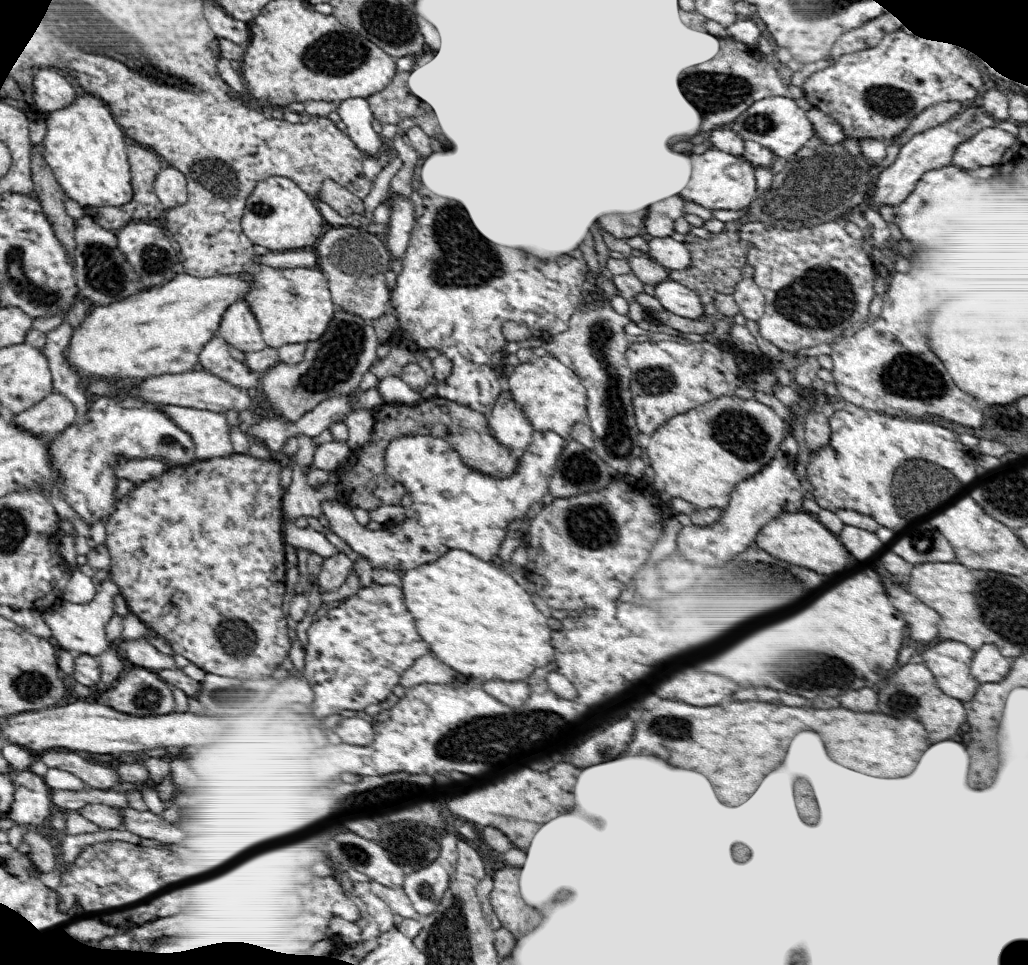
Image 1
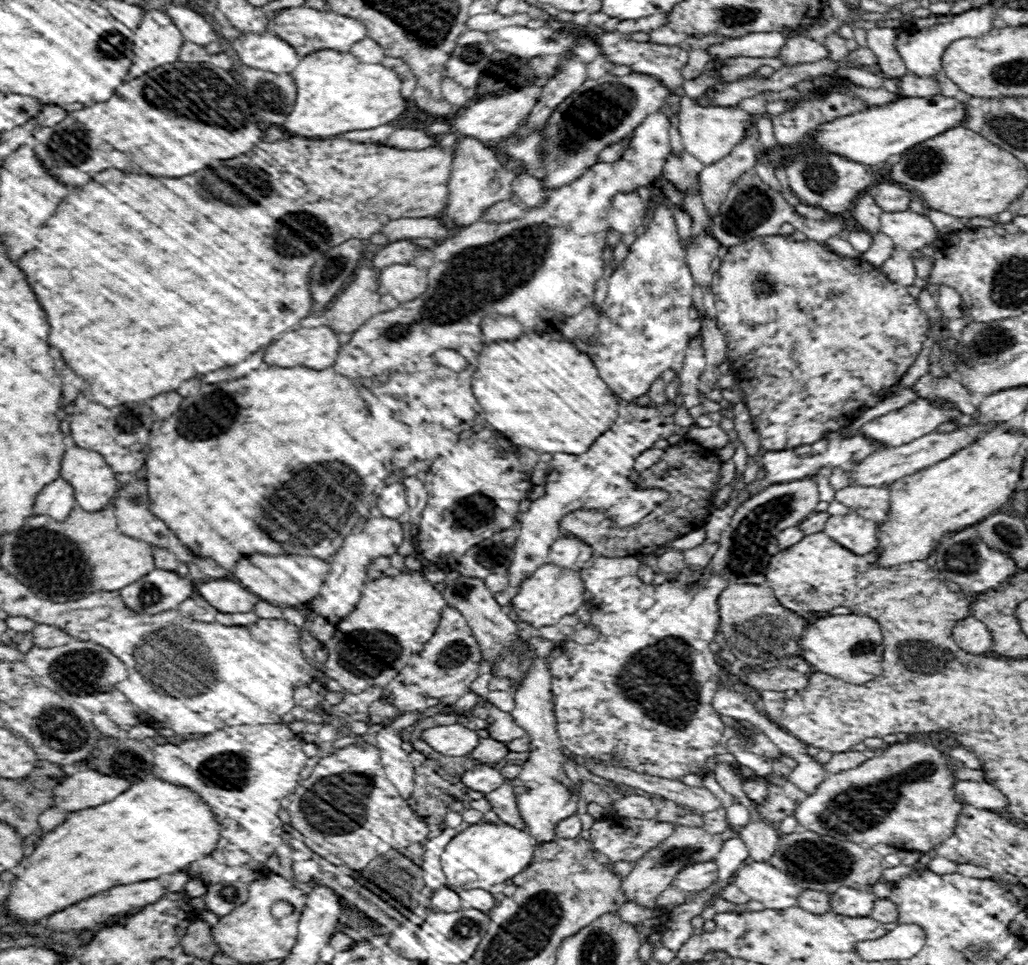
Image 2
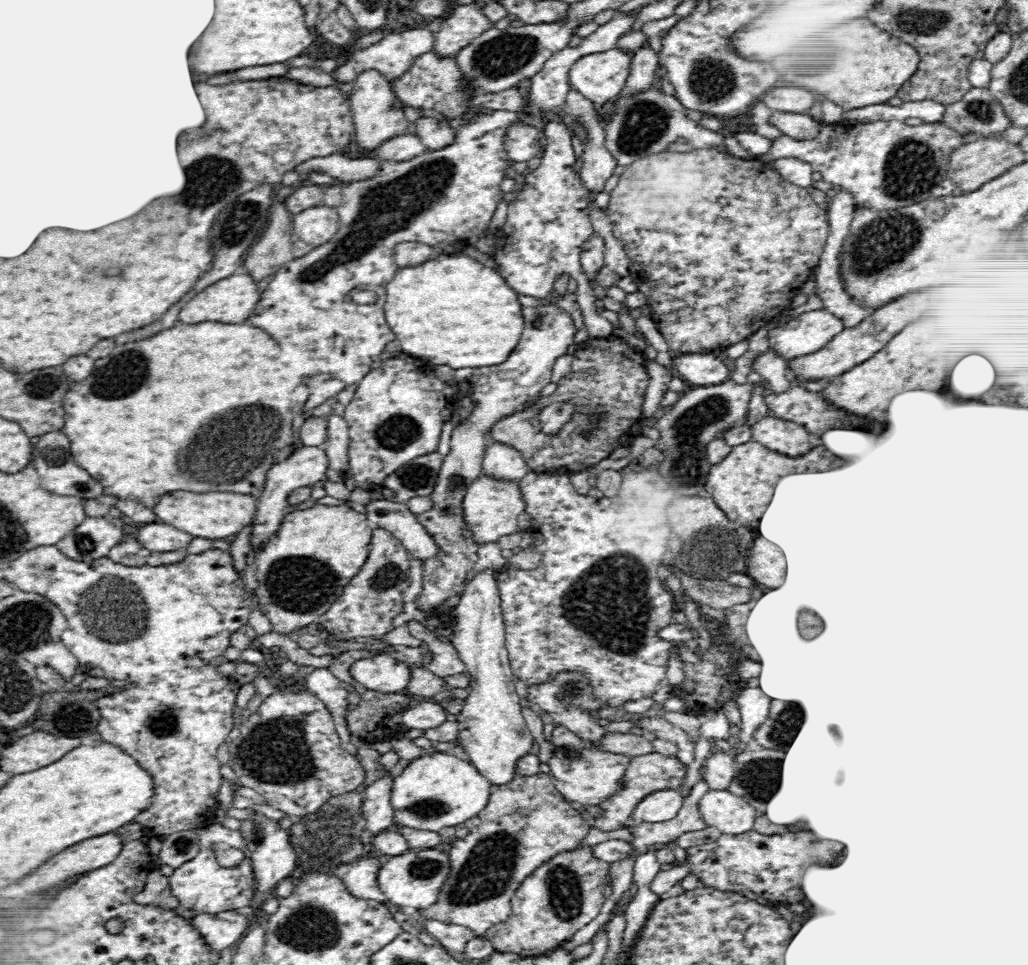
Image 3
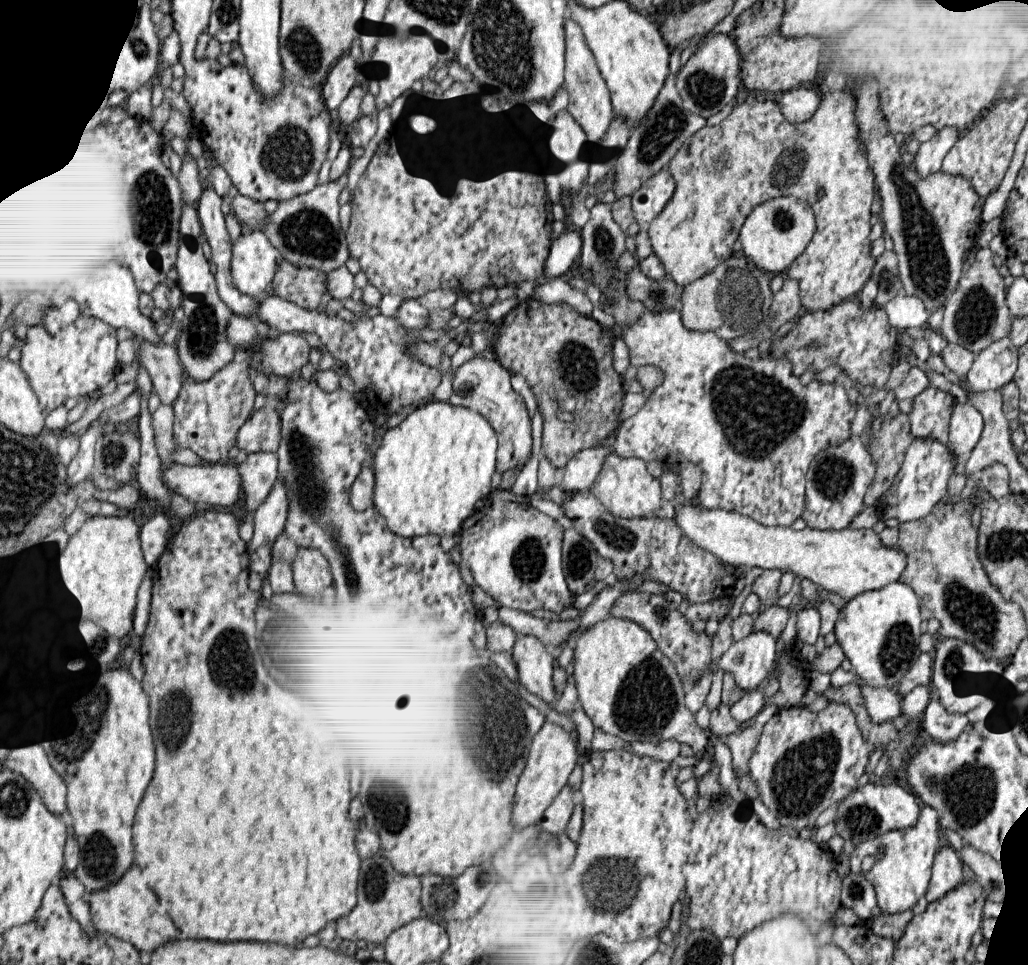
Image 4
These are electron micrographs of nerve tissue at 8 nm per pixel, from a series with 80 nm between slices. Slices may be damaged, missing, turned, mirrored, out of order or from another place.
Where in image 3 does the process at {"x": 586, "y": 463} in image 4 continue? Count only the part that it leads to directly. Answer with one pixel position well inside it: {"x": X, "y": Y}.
{"x": 499, "y": 461}

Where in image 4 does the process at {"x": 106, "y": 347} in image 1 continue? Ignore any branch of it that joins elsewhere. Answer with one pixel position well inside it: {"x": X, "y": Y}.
{"x": 634, "y": 56}

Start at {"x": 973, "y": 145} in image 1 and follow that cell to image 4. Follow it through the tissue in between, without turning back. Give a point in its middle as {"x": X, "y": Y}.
{"x": 947, "y": 872}

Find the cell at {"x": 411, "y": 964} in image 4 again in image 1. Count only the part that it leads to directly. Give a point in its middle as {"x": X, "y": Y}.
{"x": 948, "y": 659}

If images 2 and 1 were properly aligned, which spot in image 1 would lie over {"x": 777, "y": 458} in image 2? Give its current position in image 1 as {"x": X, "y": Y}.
{"x": 278, "y": 449}

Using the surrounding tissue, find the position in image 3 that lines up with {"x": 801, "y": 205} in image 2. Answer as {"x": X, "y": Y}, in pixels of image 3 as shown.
{"x": 695, "y": 118}

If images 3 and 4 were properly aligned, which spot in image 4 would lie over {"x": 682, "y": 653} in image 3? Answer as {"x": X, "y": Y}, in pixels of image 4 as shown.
{"x": 828, "y": 359}

